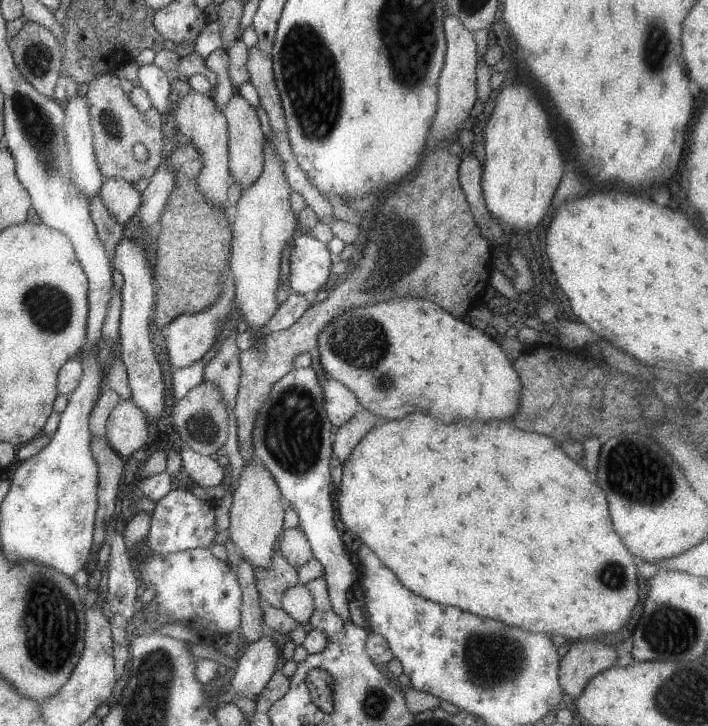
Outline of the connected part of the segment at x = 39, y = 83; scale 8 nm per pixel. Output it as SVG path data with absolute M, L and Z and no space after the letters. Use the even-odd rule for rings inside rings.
M24 21L22 28L11 37L8 47L15 66L23 75L23 78L39 94L51 99L53 88L62 82L57 74L59 73L61 58L63 58L65 50L57 43L49 28L43 28L37 22Z

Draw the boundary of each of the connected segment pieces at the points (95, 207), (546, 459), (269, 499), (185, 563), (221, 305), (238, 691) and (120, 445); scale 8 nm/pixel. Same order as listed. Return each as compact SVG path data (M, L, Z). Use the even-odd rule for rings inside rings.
M99 192L93 194L93 198L88 201L89 212L93 224L95 224L95 232L99 242L103 244L107 252L107 258L113 260L113 252L119 240L122 238L123 227L117 224L117 220L107 212L107 208L103 206Z
M415 412L411 422L403 426L396 420L387 421L372 430L367 431L363 438L357 442L347 458L342 462L339 497L337 499L337 516L343 526L360 538L363 545L367 546L373 554L387 566L397 580L417 596L443 604L453 606L459 610L467 610L481 618L493 618L507 626L515 626L527 632L543 632L543 634L559 634L569 643L580 639L588 639L595 634L617 632L631 616L633 606L639 600L639 581L636 569L636 560L625 548L619 535L613 530L612 520L607 512L605 494L595 484L595 476L589 474L585 468L571 462L559 446L555 446L547 436L519 432L517 428L507 426L507 422L471 422L461 430L451 432L445 436L439 430L439 422L429 420Z
M254 460L245 461L235 490L231 492L229 510L229 540L239 549L243 560L252 567L269 568L273 560L273 544L283 523L283 498L270 472Z
M199 547L167 554L151 550L141 551L139 571L145 588L151 588L153 598L148 602L155 606L162 623L190 623L199 620L205 628L217 628L217 632L233 632L240 623L241 588L236 572L227 562L213 558L210 548Z
M229 268L223 273L222 295L217 298L217 302L203 309L201 312L191 314L179 314L168 322L164 328L165 348L167 349L167 360L171 370L183 368L199 360L216 341L223 324L227 321L229 310L232 307L234 278L229 273Z
M267 631L253 644L247 643L247 648L236 659L235 674L230 681L228 696L255 699L271 674L276 671L279 653Z
M119 399L105 421L108 445L127 458L138 448L147 447L147 418L130 400Z

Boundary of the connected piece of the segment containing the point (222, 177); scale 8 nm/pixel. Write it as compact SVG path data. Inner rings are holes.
M189 87L187 92L179 97L173 106L173 118L176 128L189 138L190 144L195 146L197 154L201 156L201 170L197 176L197 190L203 194L205 200L213 206L227 207L227 176L228 168L228 130L227 122L222 110L217 110L213 100L204 94L199 94Z

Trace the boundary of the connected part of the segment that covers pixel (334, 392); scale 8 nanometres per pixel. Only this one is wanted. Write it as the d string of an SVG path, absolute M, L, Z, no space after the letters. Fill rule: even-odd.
M327 377L320 387L324 400L325 414L331 425L339 428L359 412L361 408L359 401L351 390L347 386L343 386L341 382Z

